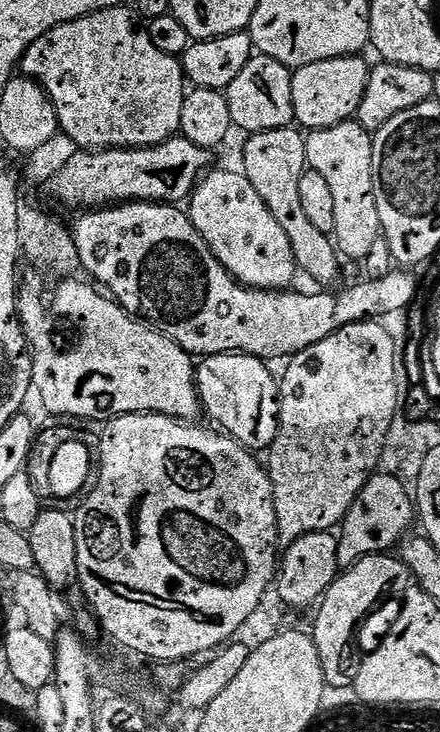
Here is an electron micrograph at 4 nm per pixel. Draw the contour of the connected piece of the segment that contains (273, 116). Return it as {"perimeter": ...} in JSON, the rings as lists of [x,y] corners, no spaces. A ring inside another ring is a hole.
{"perimeter":[[[252,55],[242,74],[238,74],[238,78],[234,78],[226,90],[233,125],[237,129],[241,128],[244,134],[293,127],[296,115],[292,97],[292,73],[293,69],[274,58]]]}

